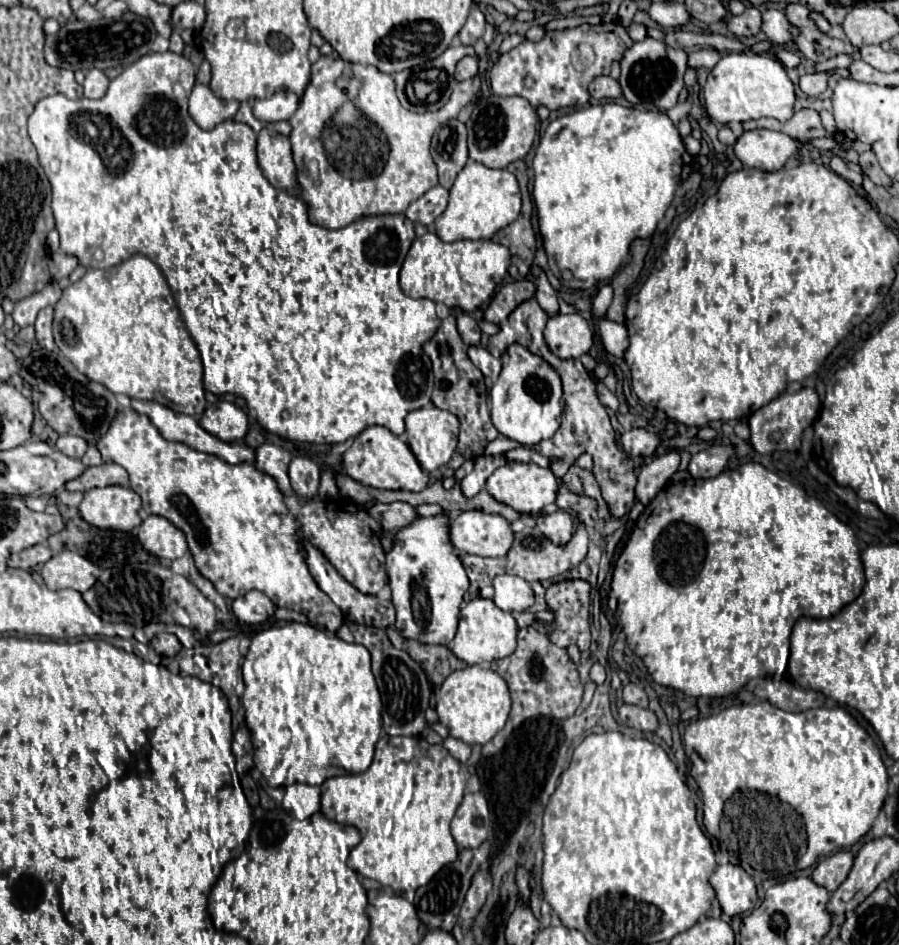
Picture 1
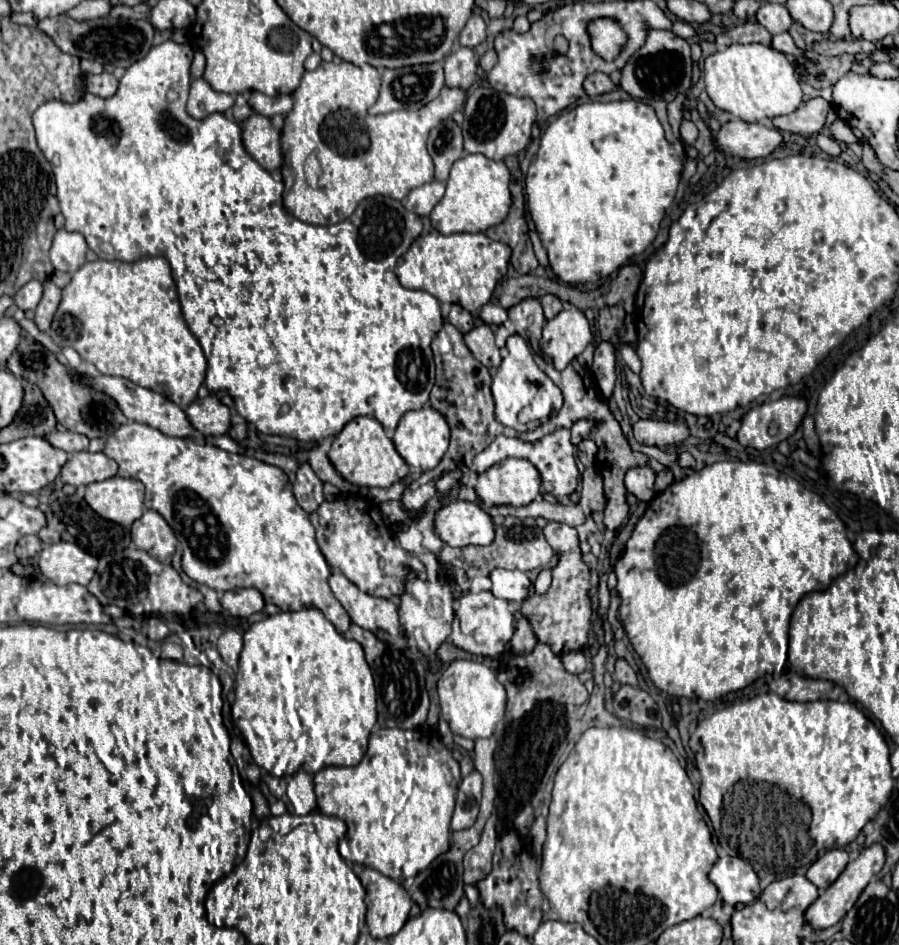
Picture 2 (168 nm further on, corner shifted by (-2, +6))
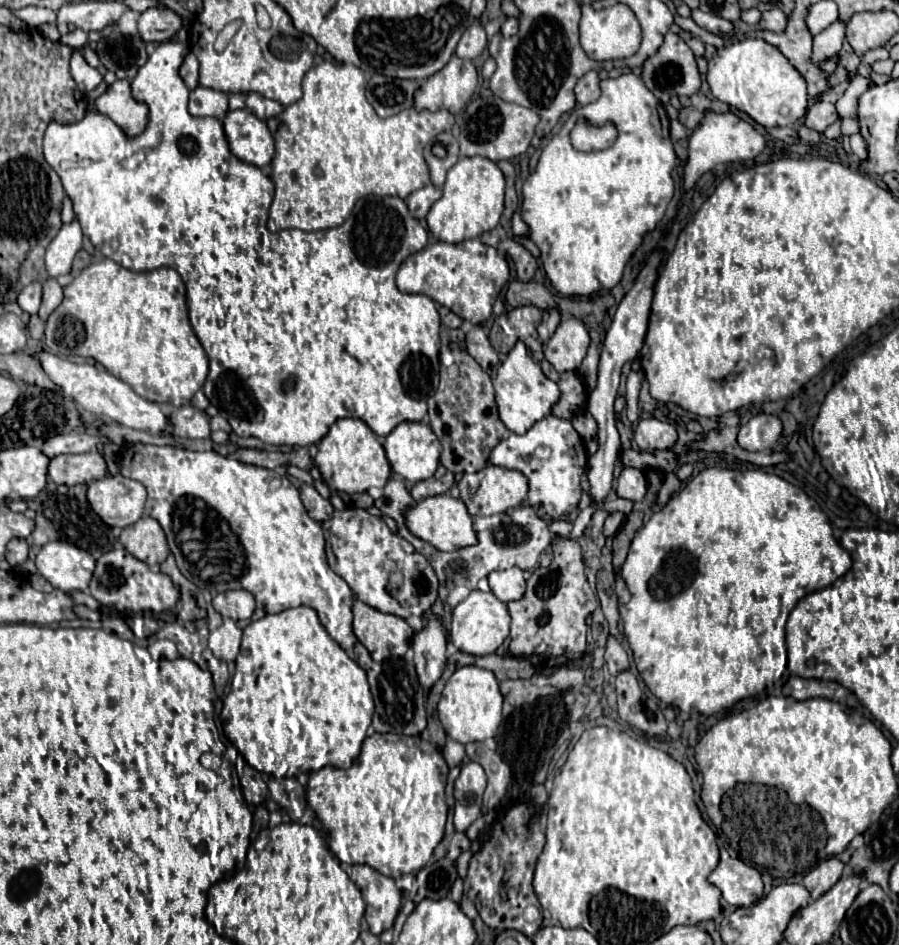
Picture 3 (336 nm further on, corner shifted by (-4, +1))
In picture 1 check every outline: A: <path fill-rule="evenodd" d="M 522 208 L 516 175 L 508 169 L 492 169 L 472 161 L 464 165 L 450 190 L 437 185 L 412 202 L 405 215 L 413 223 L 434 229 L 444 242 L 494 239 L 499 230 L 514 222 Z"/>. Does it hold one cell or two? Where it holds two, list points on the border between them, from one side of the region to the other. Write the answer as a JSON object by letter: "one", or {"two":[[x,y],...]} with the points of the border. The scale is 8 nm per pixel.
{"A":{"two":[[449,191],[447,205],[432,224],[433,227]]}}

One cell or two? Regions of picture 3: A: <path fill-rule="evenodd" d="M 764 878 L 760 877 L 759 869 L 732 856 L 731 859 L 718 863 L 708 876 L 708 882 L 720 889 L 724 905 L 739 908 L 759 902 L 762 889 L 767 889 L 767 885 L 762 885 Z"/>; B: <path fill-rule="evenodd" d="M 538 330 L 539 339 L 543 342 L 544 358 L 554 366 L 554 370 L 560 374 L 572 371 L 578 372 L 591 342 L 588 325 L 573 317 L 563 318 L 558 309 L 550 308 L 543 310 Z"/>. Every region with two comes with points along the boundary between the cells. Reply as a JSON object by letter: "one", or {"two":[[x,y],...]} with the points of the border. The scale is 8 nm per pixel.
{"A":"one","B":{"two":[[563,318],[557,324],[553,333],[543,342]]}}

